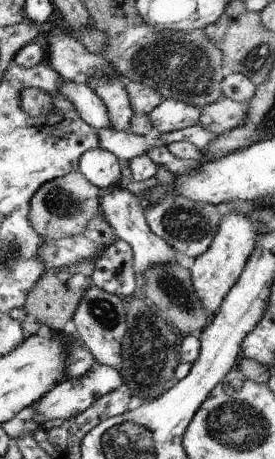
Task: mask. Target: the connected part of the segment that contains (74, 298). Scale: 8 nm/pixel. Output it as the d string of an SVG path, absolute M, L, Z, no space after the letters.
M52 269L46 270L30 289L23 307L29 319L39 322L44 329L62 331L77 312L83 291L84 288L81 288L80 292L72 292L60 276L52 274Z

